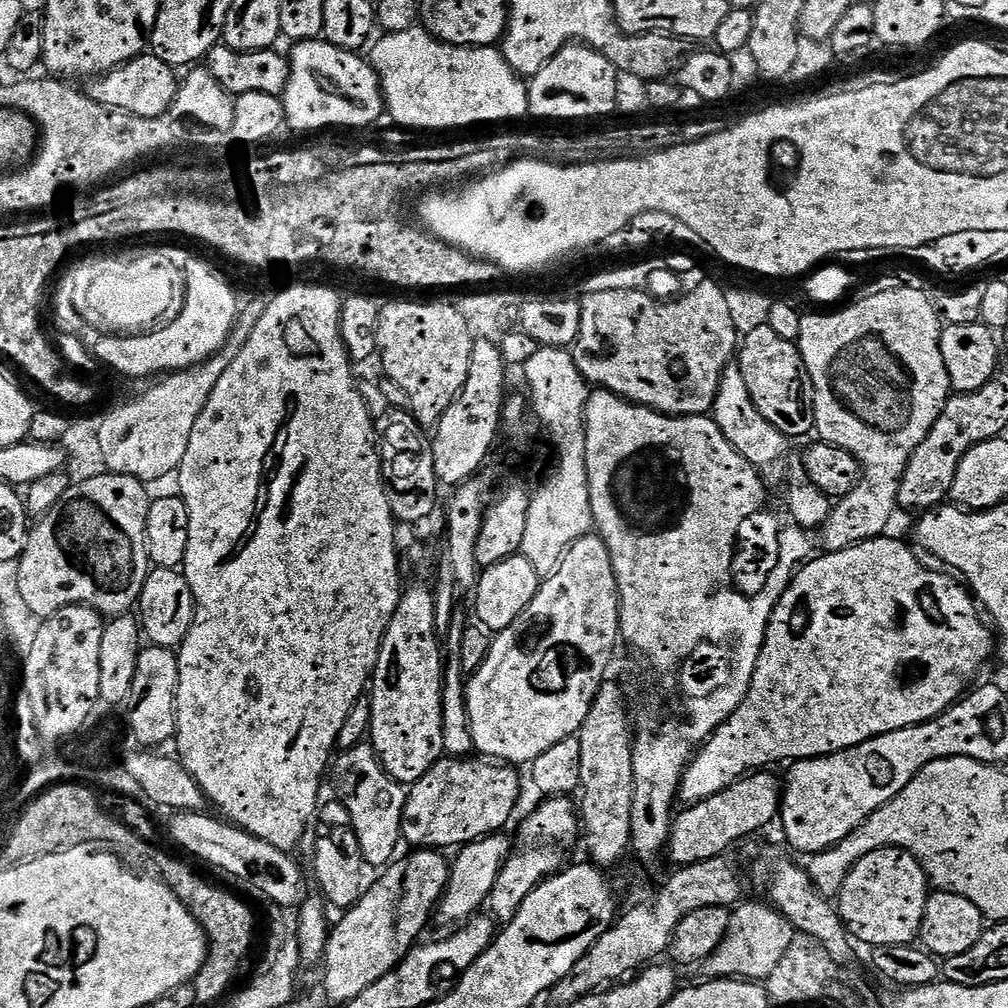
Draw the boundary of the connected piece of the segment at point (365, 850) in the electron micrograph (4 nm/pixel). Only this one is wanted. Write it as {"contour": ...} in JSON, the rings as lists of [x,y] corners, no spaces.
{"contour":[[[361,742],[355,748],[343,749],[335,757],[330,768],[330,784],[331,780],[332,788],[336,791],[335,799],[346,806],[350,814],[365,865],[369,869],[380,870],[393,863],[397,855],[396,847],[402,844],[404,835],[404,807],[408,801],[405,785],[399,784],[384,772],[376,751],[368,742]]]}

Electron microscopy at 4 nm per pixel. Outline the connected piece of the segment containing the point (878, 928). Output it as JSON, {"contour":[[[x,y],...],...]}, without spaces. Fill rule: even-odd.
{"contour":[[[883,848],[866,854],[866,858],[862,858],[862,862],[858,862],[858,866],[850,870],[850,874],[846,874],[846,882],[838,897],[838,911],[853,941],[861,940],[872,948],[911,945],[920,935],[929,895],[930,881],[924,872],[924,867],[906,850]]]}

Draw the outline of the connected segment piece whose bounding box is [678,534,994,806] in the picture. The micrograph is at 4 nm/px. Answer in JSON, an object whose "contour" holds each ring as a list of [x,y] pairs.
{"contour":[[[885,534],[874,540],[863,540],[861,544],[855,544],[837,552],[825,551],[824,556],[818,557],[817,560],[809,559],[791,577],[792,585],[789,583],[785,587],[782,598],[772,611],[768,633],[764,636],[764,649],[760,652],[752,685],[742,706],[738,706],[734,714],[730,714],[727,722],[718,726],[716,733],[705,742],[704,747],[692,757],[692,763],[684,769],[678,796],[681,801],[685,800],[683,802],[685,805],[691,806],[702,802],[726,790],[740,777],[767,769],[772,766],[768,764],[776,764],[779,760],[788,760],[787,762],[815,760],[817,756],[831,756],[833,752],[845,752],[846,749],[858,746],[875,736],[890,734],[894,730],[902,730],[915,724],[924,724],[934,719],[935,716],[942,715],[947,708],[952,707],[973,687],[972,679],[979,674],[980,667],[991,656],[994,656],[993,629],[989,625],[989,629],[984,625],[985,617],[977,601],[971,591],[955,575],[947,571],[944,571],[945,573],[935,572],[932,568],[924,568],[923,562],[902,541],[891,540],[890,536]]]}

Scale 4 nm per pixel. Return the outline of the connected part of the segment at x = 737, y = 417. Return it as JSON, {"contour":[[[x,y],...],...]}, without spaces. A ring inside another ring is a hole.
{"contour":[[[733,362],[724,369],[711,415],[722,430],[726,442],[730,442],[730,446],[734,446],[734,450],[738,450],[746,462],[756,467],[761,480],[772,485],[791,478],[793,441],[784,436],[778,426],[762,418],[758,406],[754,406],[750,398],[750,390],[746,390],[746,378],[742,378],[739,363]]]}

